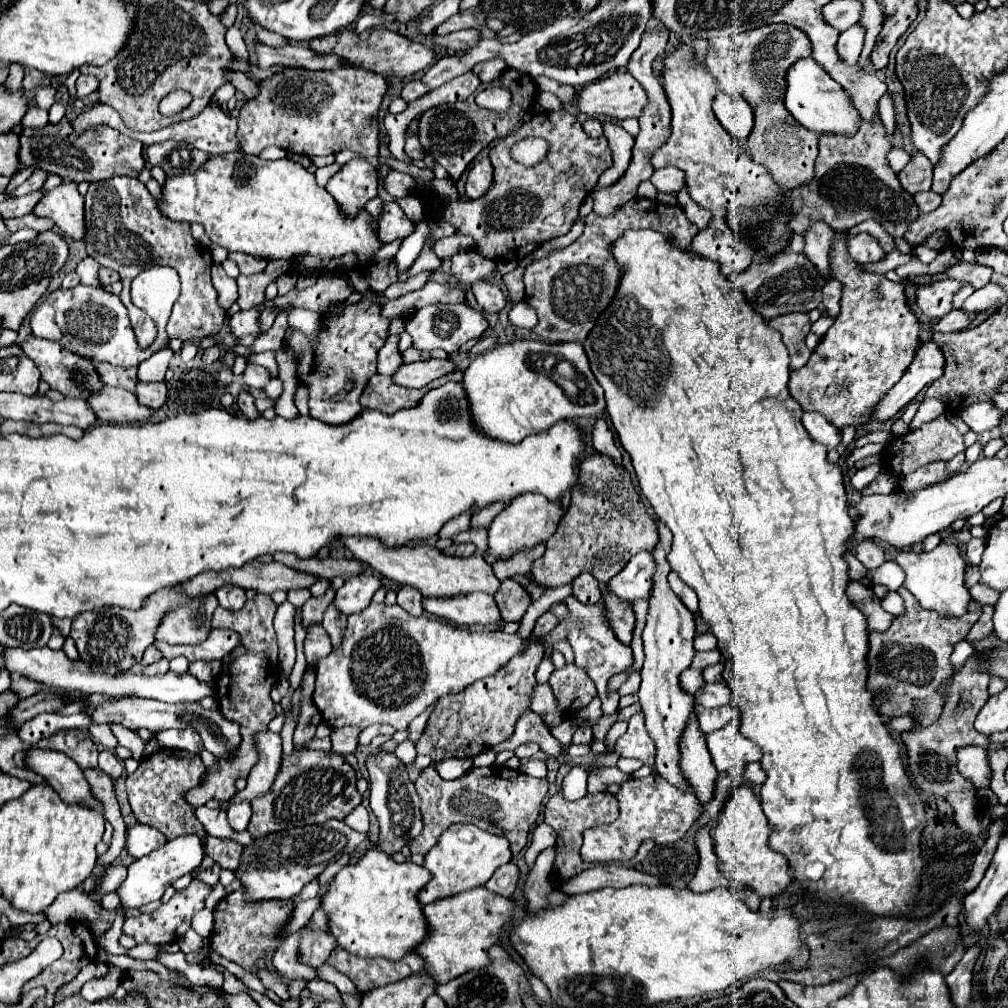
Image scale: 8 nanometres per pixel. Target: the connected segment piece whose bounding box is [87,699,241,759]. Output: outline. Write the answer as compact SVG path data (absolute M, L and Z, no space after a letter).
M121 699L121 701L111 701L99 705L95 711L87 711L93 717L93 723L121 723L133 731L145 727L151 733L159 733L165 729L179 729L179 727L191 727L195 729L207 751L211 751L217 759L229 759L239 743L241 743L241 733L239 733L239 723L233 723L231 719L221 717L219 709L205 709L199 703L161 703L155 699Z

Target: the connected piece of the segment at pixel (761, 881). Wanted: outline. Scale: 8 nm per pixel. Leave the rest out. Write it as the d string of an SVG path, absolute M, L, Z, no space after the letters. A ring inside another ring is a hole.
M743 785L733 789L731 799L719 813L719 823L713 831L715 853L719 857L719 869L733 881L733 885L749 885L759 897L781 893L791 881L791 867L785 855L769 847L771 823L763 815L761 803L751 787Z

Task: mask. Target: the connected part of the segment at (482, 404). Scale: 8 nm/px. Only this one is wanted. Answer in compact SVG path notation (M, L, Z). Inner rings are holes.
M515 339L503 345L495 345L483 355L477 355L473 363L465 369L463 385L471 403L471 413L475 415L477 427L501 441L519 443L531 433L551 427L559 419L605 419L605 395L599 387L599 381L589 369L587 355L581 343L541 343L533 339ZM549 361L575 361L575 369L581 371L591 389L589 401L579 405L573 403L565 391L553 381Z

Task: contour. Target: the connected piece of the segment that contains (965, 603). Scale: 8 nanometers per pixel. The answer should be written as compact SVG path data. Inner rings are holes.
M941 543L929 553L913 553L913 551L901 551L895 555L895 561L905 571L905 587L915 595L915 599L925 609L941 611L941 615L949 617L961 617L965 611L969 611L969 603L973 603L973 597L969 589L965 587L965 557L961 549L953 543Z

